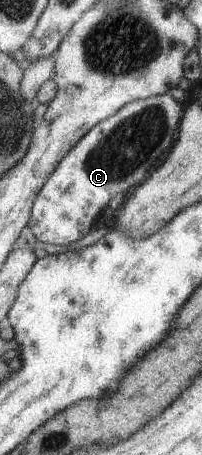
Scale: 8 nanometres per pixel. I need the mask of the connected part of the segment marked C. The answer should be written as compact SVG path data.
M169 94L133 101L95 125L54 170L35 197L29 228L37 241L65 246L89 234L91 220L113 195L126 193L146 180L155 162L169 150L182 120L183 108Z

